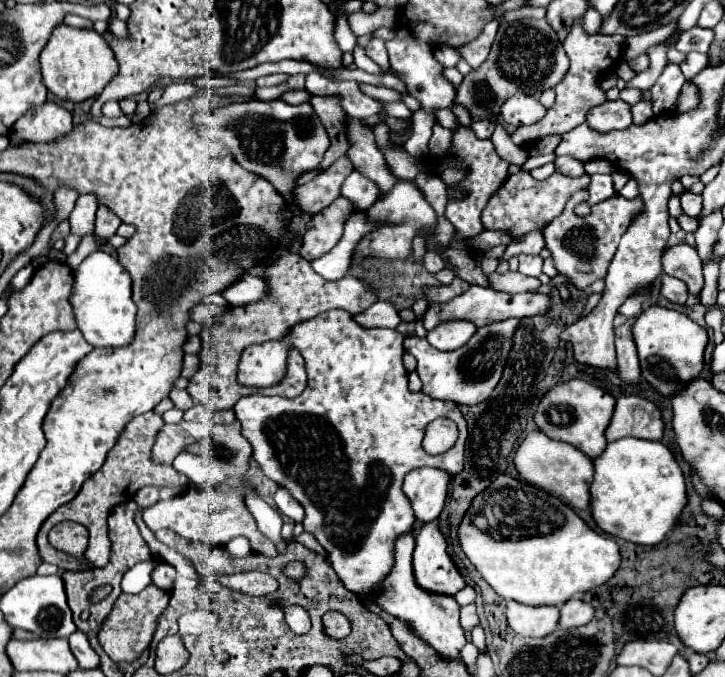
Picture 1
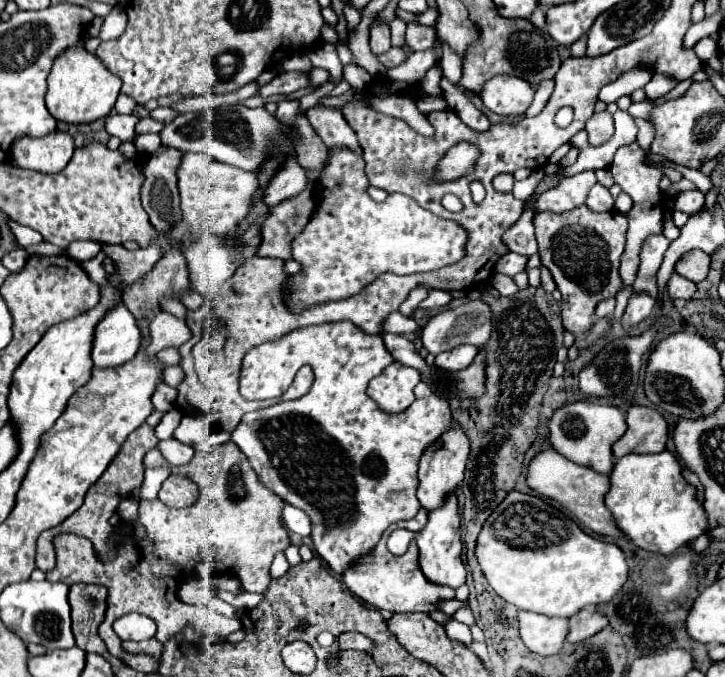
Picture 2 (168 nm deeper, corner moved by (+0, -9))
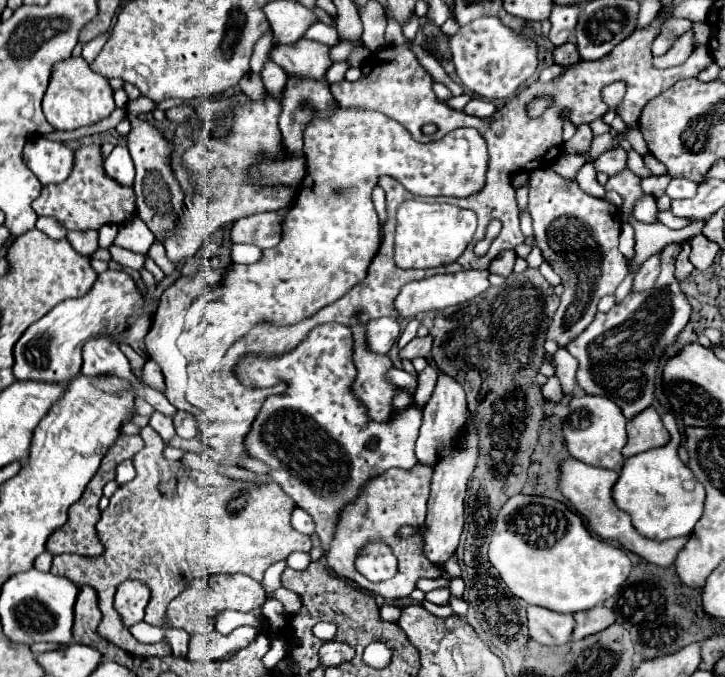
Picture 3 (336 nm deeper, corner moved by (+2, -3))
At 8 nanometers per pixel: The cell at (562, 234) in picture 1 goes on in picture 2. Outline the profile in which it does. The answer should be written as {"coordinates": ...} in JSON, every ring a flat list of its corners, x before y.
{"coordinates":[[579,206,579,208,563,212,563,214,551,214,551,212,537,214,533,218,533,222,535,222,537,242,539,242,541,264,551,270,553,280,555,280,559,292,563,294,563,302,561,302,563,326,565,326,565,330,571,330,575,336,581,336,593,324,591,314,593,314,597,302,603,298,611,298,619,292,619,272,617,270,619,270,619,258,625,248,627,216,617,210,609,210,609,212,599,214,599,212,589,210,587,206]]}

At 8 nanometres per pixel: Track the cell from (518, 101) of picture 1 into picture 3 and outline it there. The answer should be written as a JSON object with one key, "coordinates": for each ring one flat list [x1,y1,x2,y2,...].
{"coordinates":[[481,16,461,26,451,38,451,52,463,86,483,98,507,98,515,94,515,90,535,74,539,64,537,42,513,32,509,26,501,24,497,16]]}

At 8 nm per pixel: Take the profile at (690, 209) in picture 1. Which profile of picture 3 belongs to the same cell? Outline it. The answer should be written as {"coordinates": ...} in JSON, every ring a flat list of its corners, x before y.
{"coordinates":[[673,178,667,186,667,196,677,200,677,198,693,198,697,192,697,184,685,178]]}

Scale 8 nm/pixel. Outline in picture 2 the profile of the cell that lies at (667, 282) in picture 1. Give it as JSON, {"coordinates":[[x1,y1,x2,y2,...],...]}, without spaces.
{"coordinates":[[673,274,671,280,667,282,667,294,671,300,691,300,695,294,697,286,693,282,689,282,687,278,679,278,679,274]]}

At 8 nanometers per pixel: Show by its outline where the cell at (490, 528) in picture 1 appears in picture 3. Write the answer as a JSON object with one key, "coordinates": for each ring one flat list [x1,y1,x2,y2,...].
{"coordinates":[[525,494,509,498,501,508,489,544,489,560,517,598,569,614,603,604,631,572,629,556,621,548,593,538,581,518,563,502]]}

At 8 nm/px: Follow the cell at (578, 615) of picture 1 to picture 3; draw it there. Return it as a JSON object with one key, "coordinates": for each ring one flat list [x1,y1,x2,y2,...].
{"coordinates":[[597,606,597,608,585,610,585,612,577,612,573,616,575,616,575,622,577,622,577,626,573,630,573,640,581,640,585,636,597,634,597,632,609,628,615,622,613,610,609,610,605,606]]}

